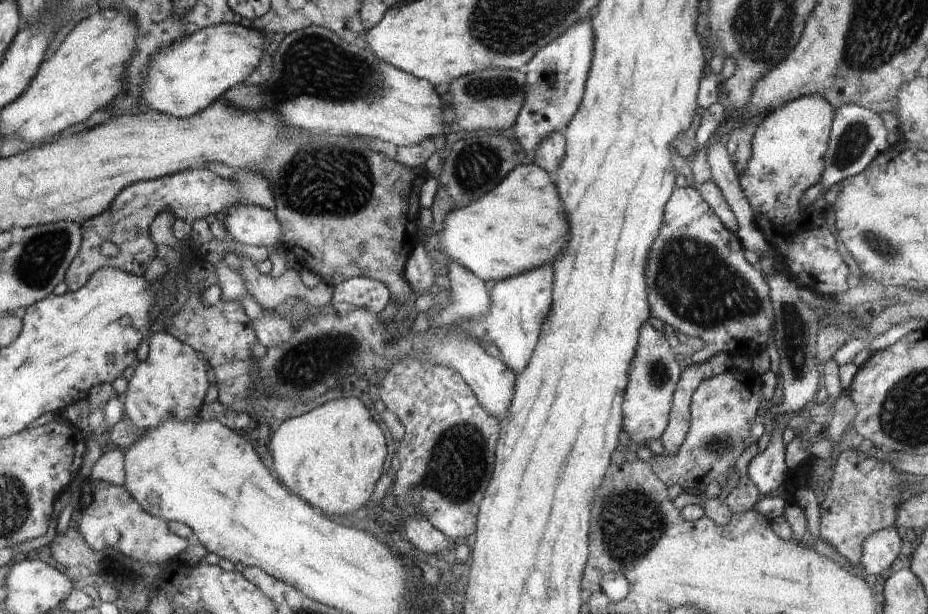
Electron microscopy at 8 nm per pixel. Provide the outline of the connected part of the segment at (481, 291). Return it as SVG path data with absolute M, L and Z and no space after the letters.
M450 260L442 263L447 269L452 291L452 304L440 313L428 315L428 322L434 328L450 327L468 318L482 318L490 312L490 296L482 282L471 270Z

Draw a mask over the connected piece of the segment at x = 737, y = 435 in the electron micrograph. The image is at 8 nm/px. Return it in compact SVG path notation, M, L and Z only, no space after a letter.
M735 368L702 382L692 395L690 426L678 454L674 456L655 455L649 462L657 478L662 480L668 488L678 484L683 489L696 490L702 487L705 491L710 482L716 481L723 490L731 475L737 471L736 463L740 456L755 442L750 430L752 422L762 411L765 401L761 386L761 376L755 370L745 371Z

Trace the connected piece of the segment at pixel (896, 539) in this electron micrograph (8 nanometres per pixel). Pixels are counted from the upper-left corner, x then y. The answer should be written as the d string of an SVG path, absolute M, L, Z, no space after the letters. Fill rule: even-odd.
M896 526L870 534L862 546L862 558L859 563L865 572L879 575L888 570L894 560L900 557L901 538L902 534Z

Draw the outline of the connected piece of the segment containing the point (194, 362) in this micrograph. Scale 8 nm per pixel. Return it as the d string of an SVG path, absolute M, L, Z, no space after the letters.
M166 331L152 333L148 344L148 356L140 361L133 378L128 381L126 394L122 396L129 422L136 428L145 429L158 426L170 416L181 421L192 420L198 416L210 386L206 356Z

